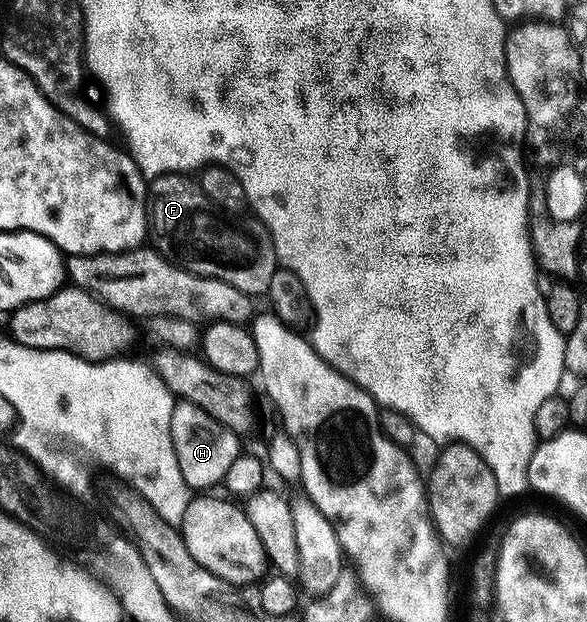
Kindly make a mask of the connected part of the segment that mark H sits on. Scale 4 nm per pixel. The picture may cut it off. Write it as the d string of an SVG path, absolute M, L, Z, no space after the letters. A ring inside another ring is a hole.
M187 400L175 403L170 417L170 436L174 440L174 452L178 456L182 476L193 492L208 492L211 486L219 487L226 472L230 472L230 464L234 464L236 457L242 453L241 439L236 431L223 426L198 404Z

